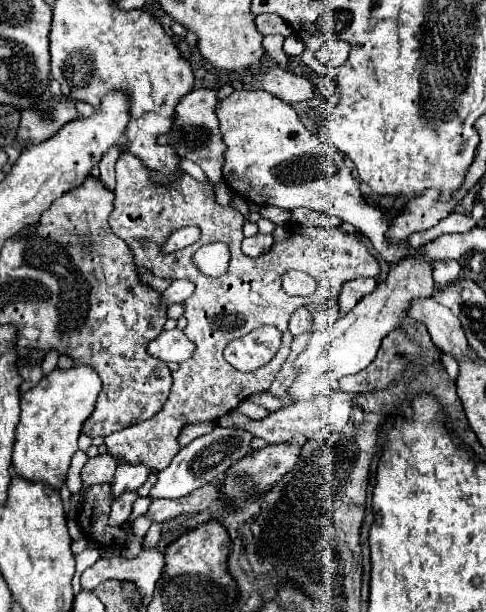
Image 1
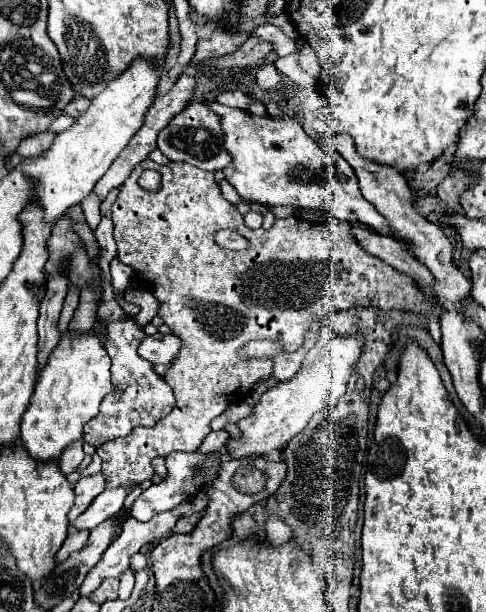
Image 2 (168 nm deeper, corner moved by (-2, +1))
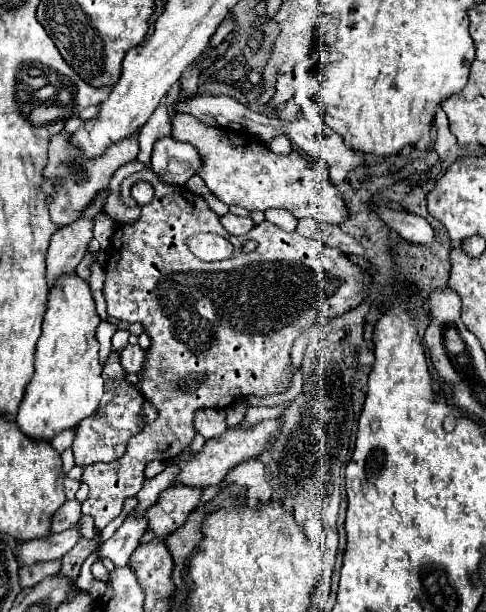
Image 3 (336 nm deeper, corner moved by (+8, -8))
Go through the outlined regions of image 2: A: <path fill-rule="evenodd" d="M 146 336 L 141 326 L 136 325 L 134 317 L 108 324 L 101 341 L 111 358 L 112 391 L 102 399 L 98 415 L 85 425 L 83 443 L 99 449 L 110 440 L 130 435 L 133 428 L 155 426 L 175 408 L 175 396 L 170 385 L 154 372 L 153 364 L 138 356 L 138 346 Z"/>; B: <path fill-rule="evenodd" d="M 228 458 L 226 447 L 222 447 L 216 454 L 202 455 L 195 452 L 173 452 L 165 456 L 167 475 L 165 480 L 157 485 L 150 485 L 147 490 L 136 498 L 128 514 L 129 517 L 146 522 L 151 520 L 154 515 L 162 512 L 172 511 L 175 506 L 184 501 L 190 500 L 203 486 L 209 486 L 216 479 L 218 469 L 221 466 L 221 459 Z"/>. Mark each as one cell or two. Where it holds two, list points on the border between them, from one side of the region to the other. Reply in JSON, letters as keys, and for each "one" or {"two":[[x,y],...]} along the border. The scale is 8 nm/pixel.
{"A":"one","B":"one"}

